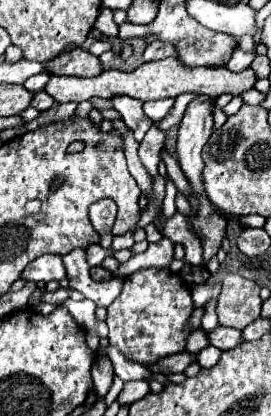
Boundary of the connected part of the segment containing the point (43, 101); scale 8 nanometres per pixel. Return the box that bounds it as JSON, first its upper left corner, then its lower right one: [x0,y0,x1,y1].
[32,92,54,112]

